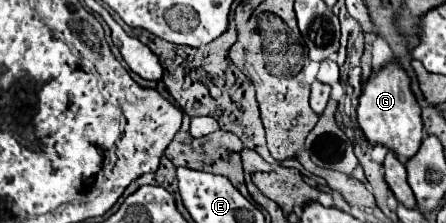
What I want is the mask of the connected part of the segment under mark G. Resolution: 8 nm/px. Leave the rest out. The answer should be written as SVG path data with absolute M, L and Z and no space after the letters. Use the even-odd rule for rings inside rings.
M390 63L364 81L358 103L358 125L372 145L380 143L388 147L402 163L416 155L424 139L420 107L410 91L410 77L404 73L400 65Z

